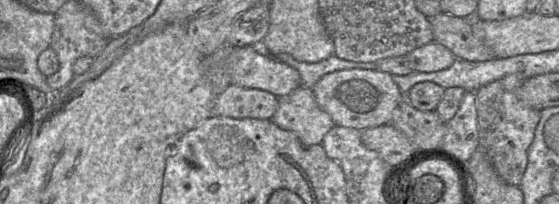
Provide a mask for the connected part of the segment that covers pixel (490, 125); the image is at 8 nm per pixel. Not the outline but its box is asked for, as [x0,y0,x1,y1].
[474,74,541,186]

